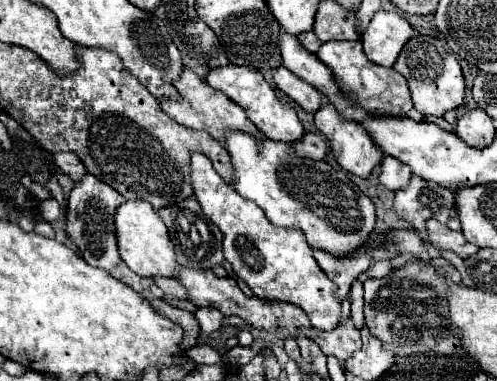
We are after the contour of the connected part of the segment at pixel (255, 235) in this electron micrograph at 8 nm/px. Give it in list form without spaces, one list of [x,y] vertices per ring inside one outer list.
[[[198,151],[190,153],[192,159],[192,189],[202,213],[218,225],[224,235],[224,257],[234,267],[236,275],[254,291],[260,299],[276,299],[298,305],[310,319],[310,323],[322,331],[332,331],[338,325],[340,303],[336,301],[336,285],[324,275],[312,257],[312,249],[294,227],[282,229],[272,225],[254,201],[242,199],[212,167],[210,159]]]

